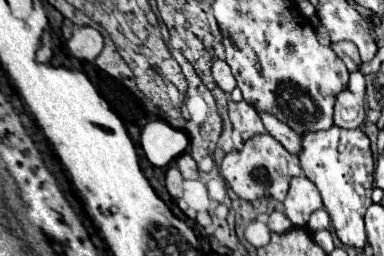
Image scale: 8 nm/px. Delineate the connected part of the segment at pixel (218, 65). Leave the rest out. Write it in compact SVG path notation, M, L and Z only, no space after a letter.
M213 60L211 74L213 74L213 80L217 82L217 86L219 86L223 92L231 92L231 90L237 86L235 80L233 80L233 74L229 72L229 66L225 64L225 60Z

